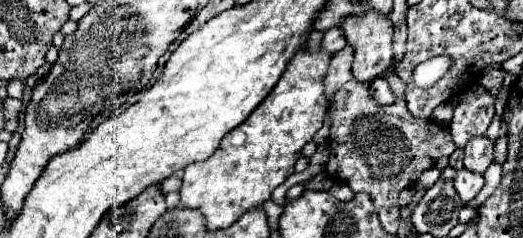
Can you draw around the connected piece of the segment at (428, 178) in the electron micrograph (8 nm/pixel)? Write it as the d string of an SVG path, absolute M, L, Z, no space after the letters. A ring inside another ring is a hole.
M433 167L433 169L427 169L423 171L423 175L415 181L415 189L429 189L435 185L435 181L439 179L441 175L441 169L439 167Z

